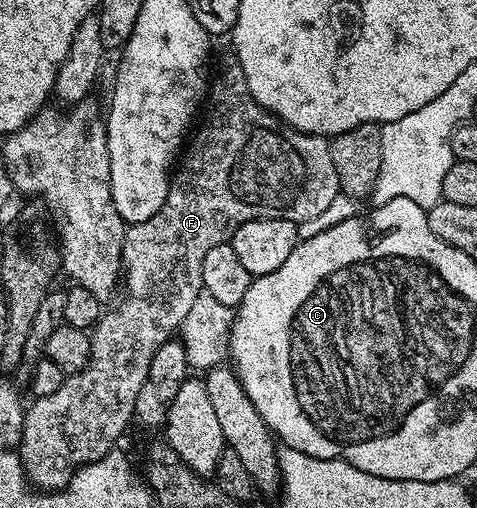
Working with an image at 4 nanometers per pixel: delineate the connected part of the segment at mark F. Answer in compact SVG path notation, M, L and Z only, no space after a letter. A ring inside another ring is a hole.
M228 59L228 62L221 67L220 74L217 77L215 74L211 78L210 88L206 93L206 108L203 110L202 120L199 122L199 125L195 132L191 134L190 140L187 142L186 148L179 158L178 168L173 172L172 180L168 182L166 203L162 203L162 207L158 207L158 211L154 211L154 215L150 215L150 219L146 219L137 225L127 226L124 230L124 246L120 256L124 301L118 302L113 309L105 308L101 312L100 320L92 326L90 330L92 358L88 360L88 365L82 371L67 374L62 387L58 387L58 391L54 391L54 395L35 398L27 406L18 452L20 454L20 462L24 464L24 474L28 476L28 480L32 482L33 486L41 491L64 488L65 485L70 483L70 479L81 465L94 463L117 448L116 440L127 431L128 424L130 426L133 424L136 416L138 391L142 391L142 383L146 383L146 371L150 371L150 359L154 359L154 351L158 351L158 347L162 347L162 343L169 341L173 334L181 328L183 320L186 319L186 315L190 312L190 307L194 304L194 299L197 298L198 293L202 290L200 283L202 259L206 259L207 253L213 247L225 244L231 238L234 230L242 223L250 223L254 219L286 219L287 221L297 223L306 219L314 219L314 215L320 214L321 211L326 211L326 207L330 207L330 203L334 203L334 199L341 196L338 171L334 171L334 155L332 154L329 138L292 129L286 122L269 113L266 107L258 104L254 99L254 95L250 95L250 87L246 83L246 75L235 59Z

